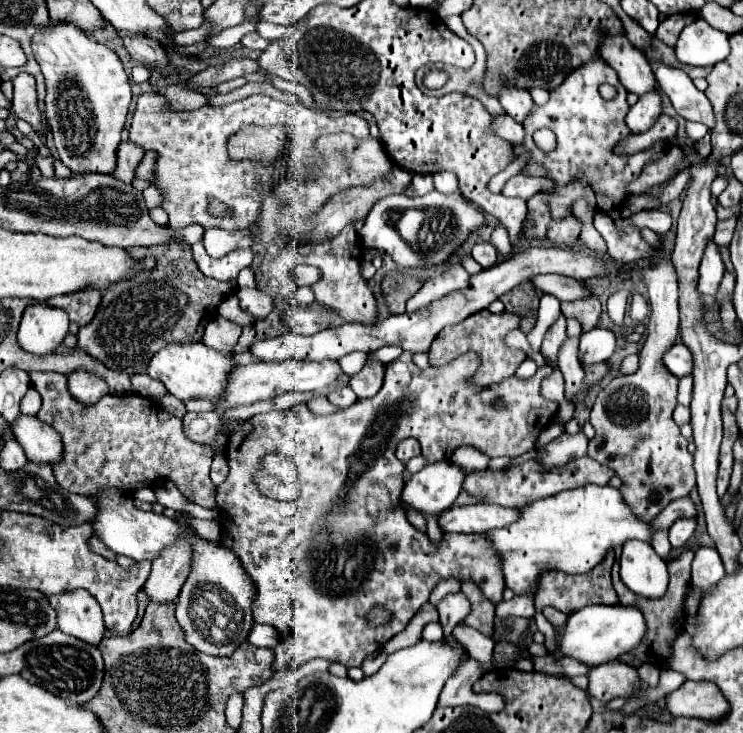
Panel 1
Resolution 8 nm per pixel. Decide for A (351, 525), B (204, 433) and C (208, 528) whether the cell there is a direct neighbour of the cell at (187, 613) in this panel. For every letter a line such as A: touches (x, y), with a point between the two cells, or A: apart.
A: touches (246, 573)
B: apart
C: touches (206, 539)

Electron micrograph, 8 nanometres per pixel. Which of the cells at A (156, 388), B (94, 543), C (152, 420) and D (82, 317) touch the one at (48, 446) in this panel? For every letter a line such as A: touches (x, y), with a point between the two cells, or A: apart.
A: apart
B: apart
C: touches (57, 432)
D: apart

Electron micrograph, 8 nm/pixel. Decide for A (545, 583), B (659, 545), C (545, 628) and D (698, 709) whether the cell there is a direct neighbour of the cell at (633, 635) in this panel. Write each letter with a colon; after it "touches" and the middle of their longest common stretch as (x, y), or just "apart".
A: touches (594, 604)
B: apart
C: touches (558, 640)
D: apart

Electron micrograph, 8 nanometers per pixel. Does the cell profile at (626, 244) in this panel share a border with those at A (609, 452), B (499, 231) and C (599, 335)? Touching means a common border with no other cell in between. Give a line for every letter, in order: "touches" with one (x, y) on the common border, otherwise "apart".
A: touches (648, 256)
B: apart
C: apart

